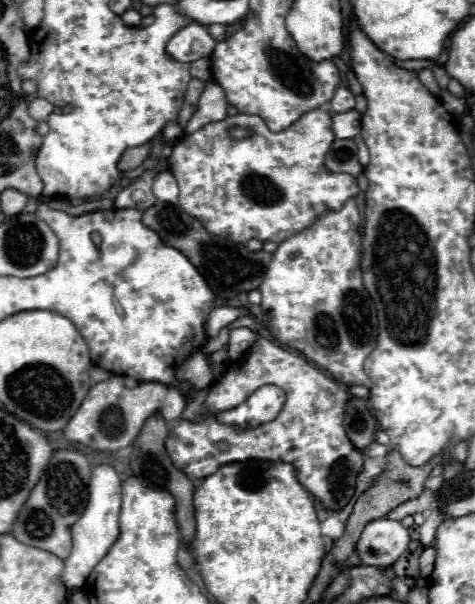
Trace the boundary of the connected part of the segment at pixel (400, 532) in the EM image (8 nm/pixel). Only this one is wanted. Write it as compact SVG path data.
M379 518L365 526L359 542L357 554L363 564L389 568L409 546L409 532L401 522Z

